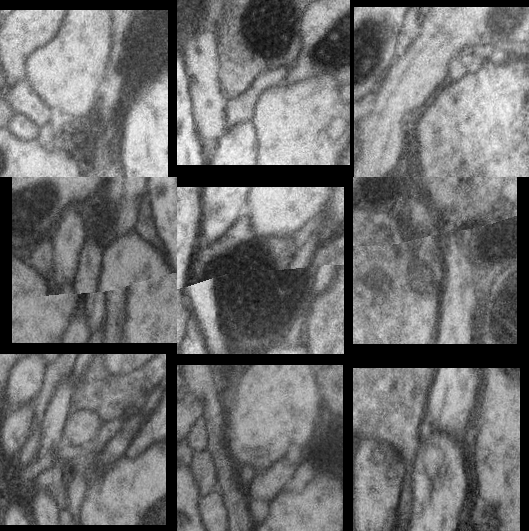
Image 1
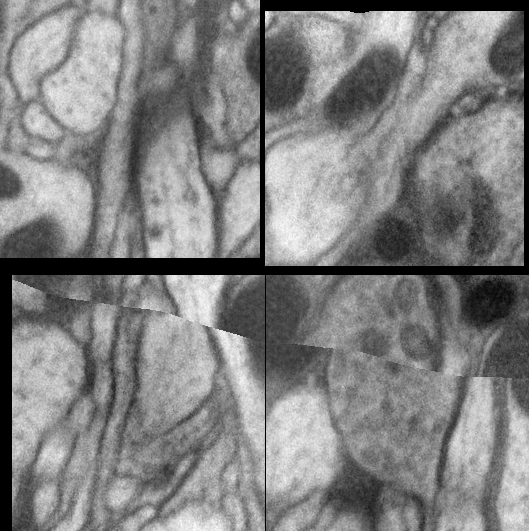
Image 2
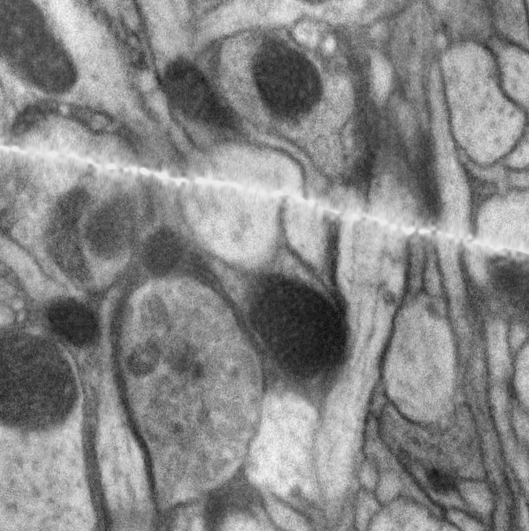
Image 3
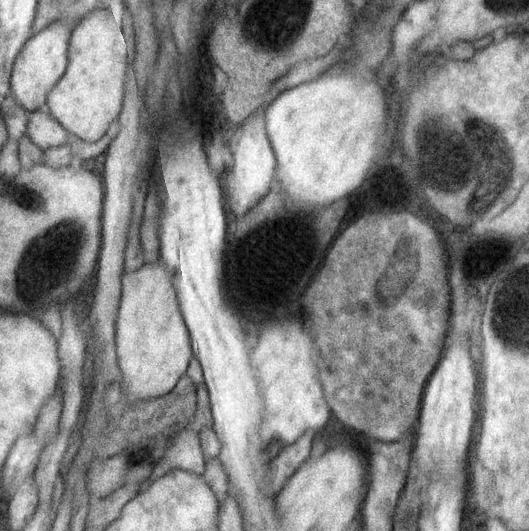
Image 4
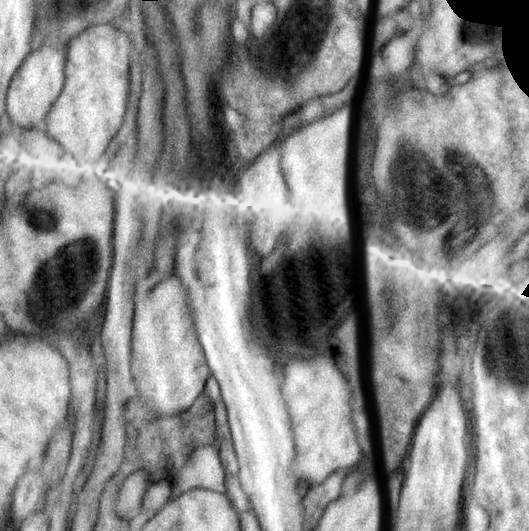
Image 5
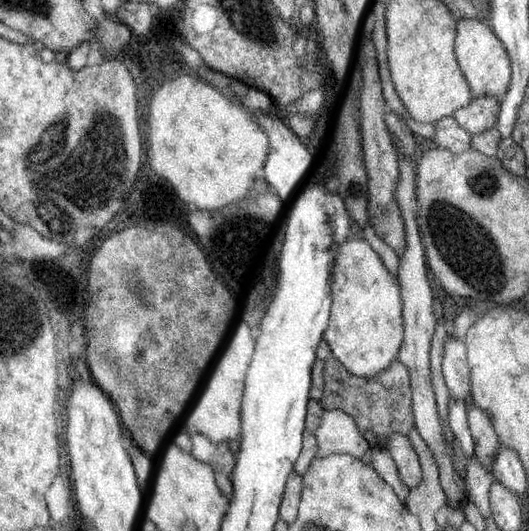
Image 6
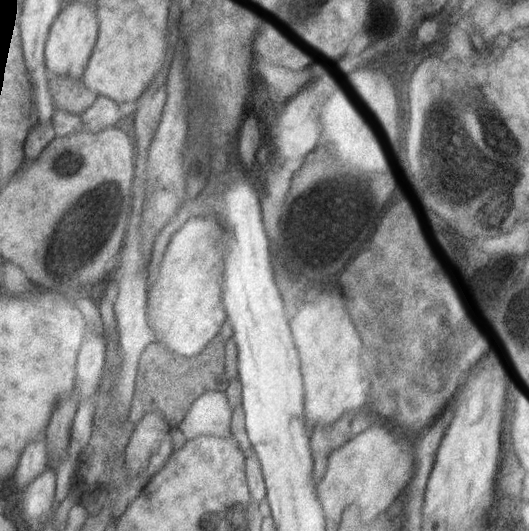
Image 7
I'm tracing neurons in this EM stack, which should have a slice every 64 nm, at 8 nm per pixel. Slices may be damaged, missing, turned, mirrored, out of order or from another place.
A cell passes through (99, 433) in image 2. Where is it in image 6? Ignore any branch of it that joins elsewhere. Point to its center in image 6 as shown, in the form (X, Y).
(476, 480)

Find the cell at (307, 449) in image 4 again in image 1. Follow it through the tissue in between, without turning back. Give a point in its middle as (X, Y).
(270, 482)

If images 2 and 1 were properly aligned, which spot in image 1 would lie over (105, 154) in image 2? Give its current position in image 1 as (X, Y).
(92, 134)

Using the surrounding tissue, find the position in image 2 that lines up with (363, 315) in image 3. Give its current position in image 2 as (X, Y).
(206, 304)

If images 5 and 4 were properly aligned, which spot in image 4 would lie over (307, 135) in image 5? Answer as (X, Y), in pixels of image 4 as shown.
(294, 98)

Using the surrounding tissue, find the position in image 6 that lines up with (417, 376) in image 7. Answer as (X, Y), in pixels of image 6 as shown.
(163, 407)

